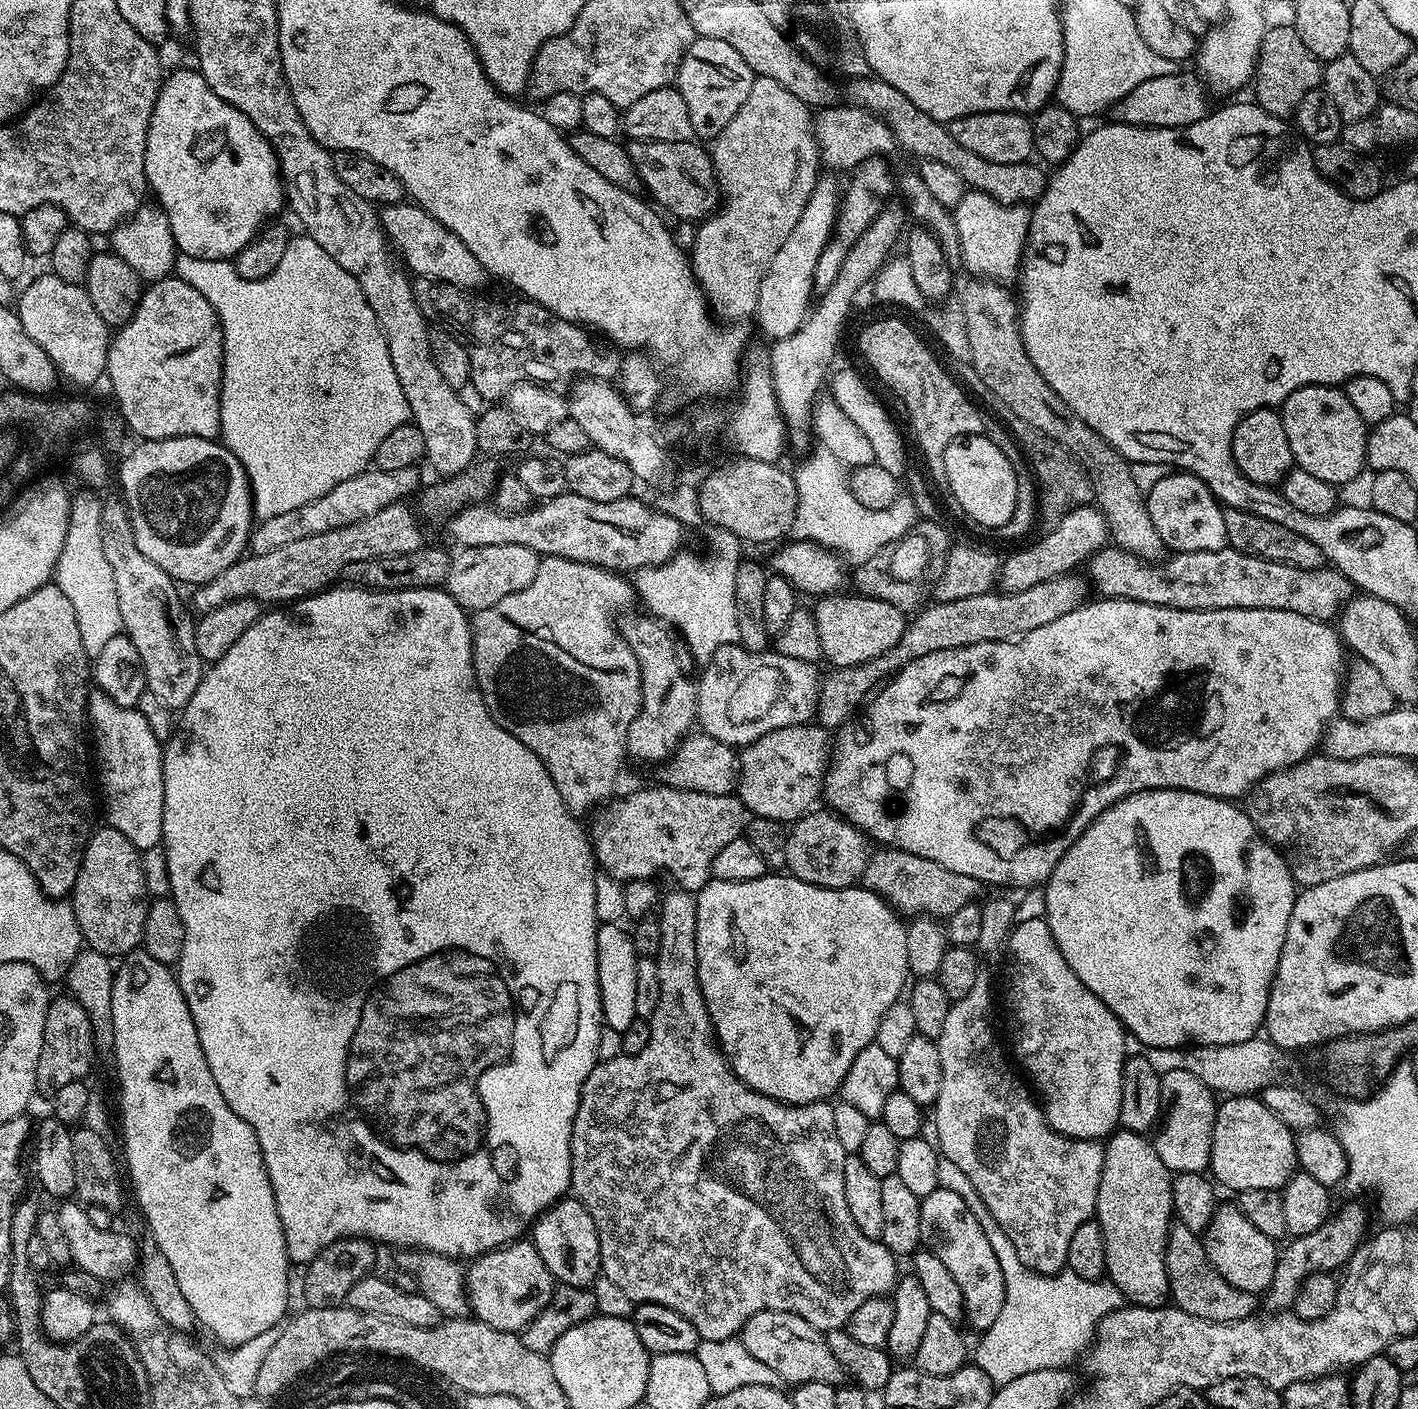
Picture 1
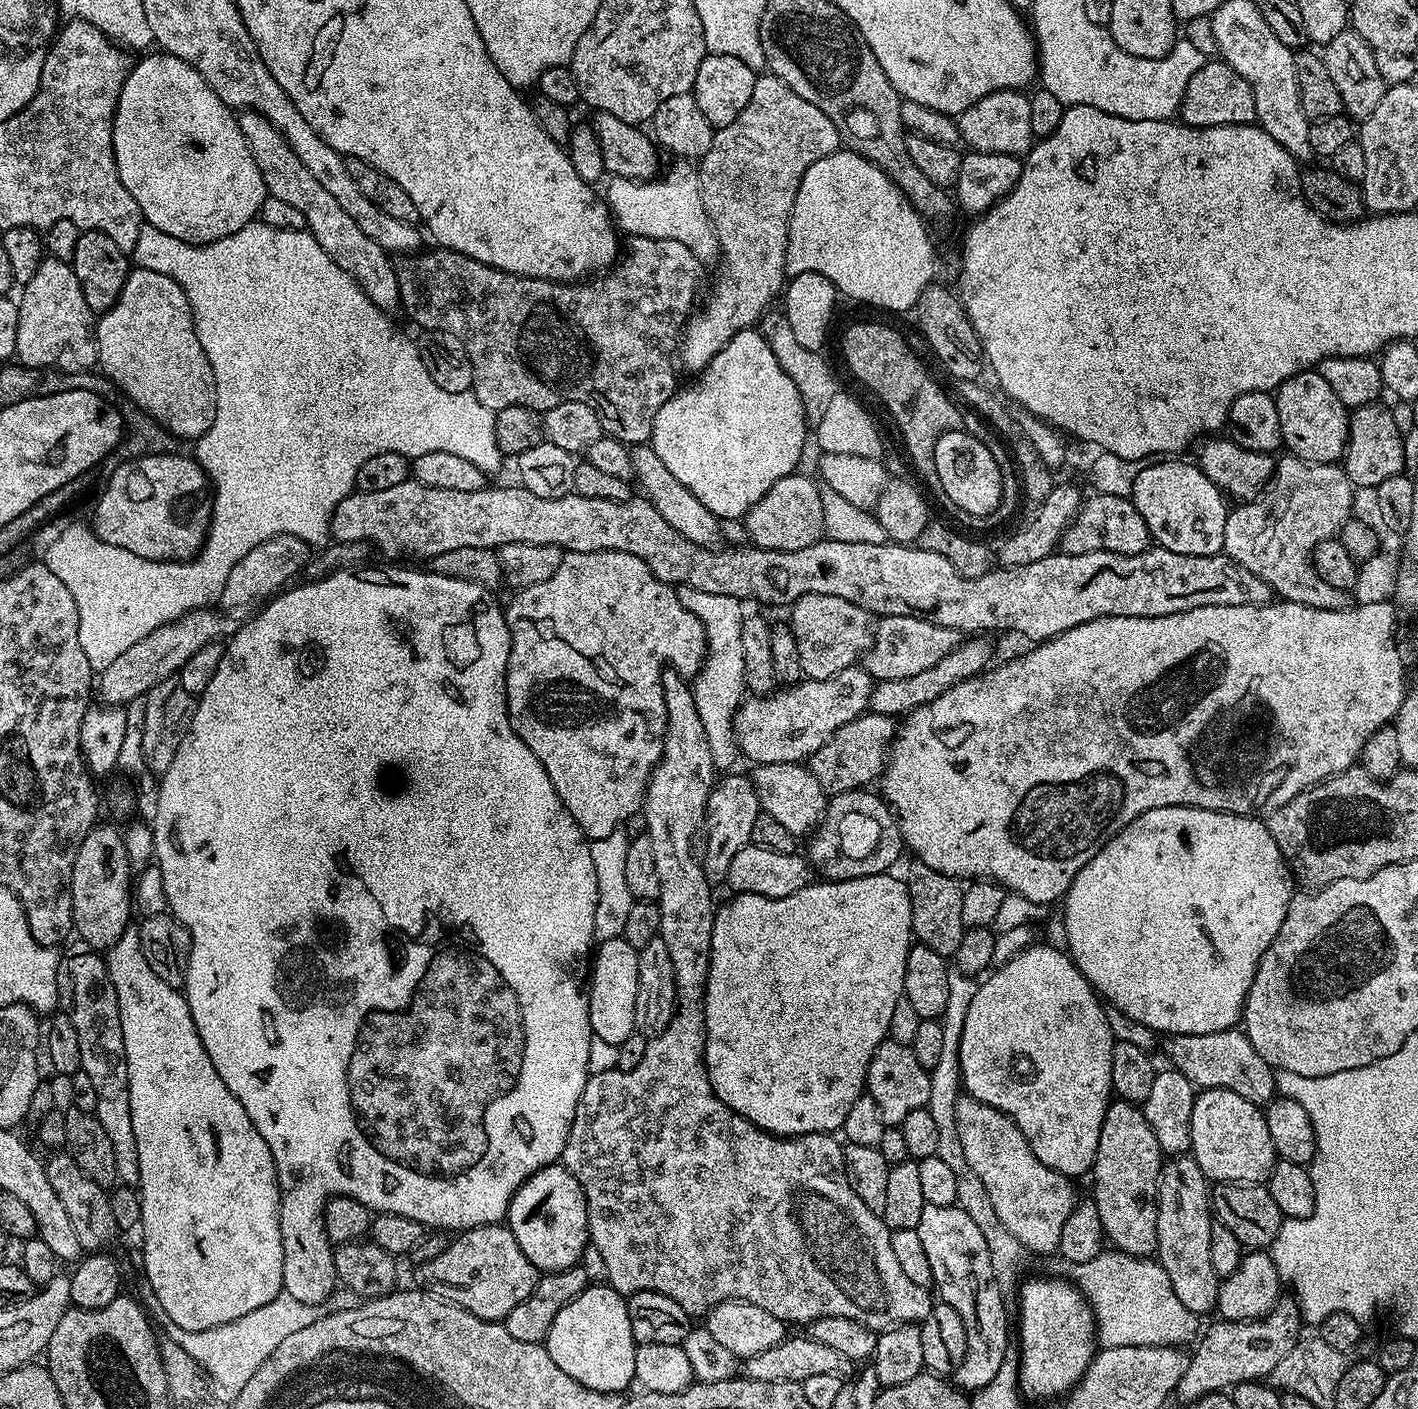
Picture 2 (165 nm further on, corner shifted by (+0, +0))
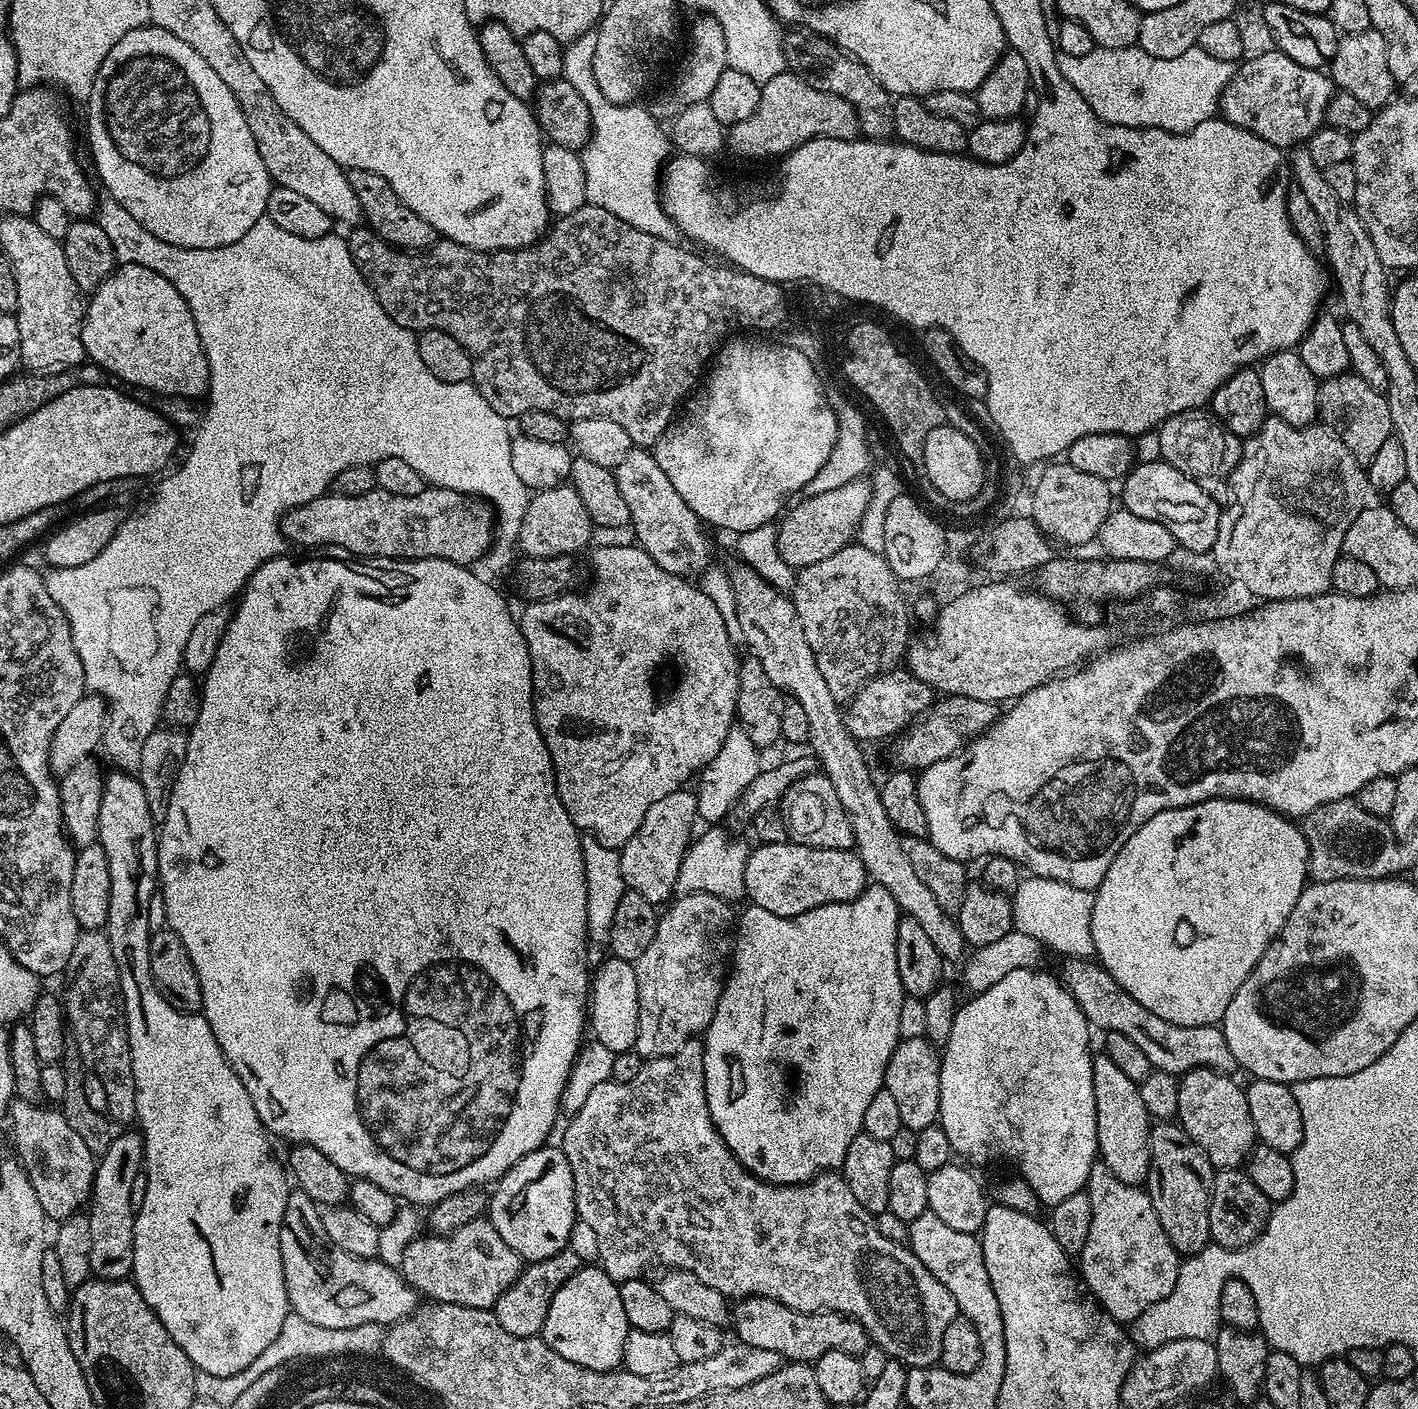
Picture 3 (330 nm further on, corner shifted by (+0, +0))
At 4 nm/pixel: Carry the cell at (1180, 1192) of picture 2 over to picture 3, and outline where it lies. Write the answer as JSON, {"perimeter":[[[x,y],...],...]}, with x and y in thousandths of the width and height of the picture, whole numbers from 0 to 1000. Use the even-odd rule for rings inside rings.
{"perimeter":[[[829,796],[813,797],[810,804],[810,813],[810,850],[817,862],[817,867],[819,867],[819,873],[822,873],[830,889],[833,892],[840,892],[853,882],[852,845],[855,842],[856,834],[855,825]]]}

